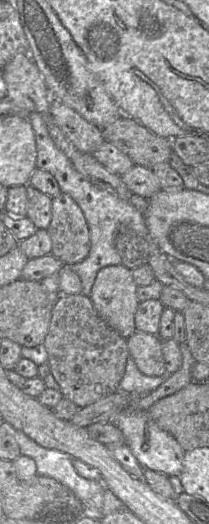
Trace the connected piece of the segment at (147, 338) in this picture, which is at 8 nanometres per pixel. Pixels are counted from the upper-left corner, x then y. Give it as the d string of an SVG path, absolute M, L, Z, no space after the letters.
M135 331L127 338L130 357L141 373L147 376L168 376L161 342L157 335L143 331Z

